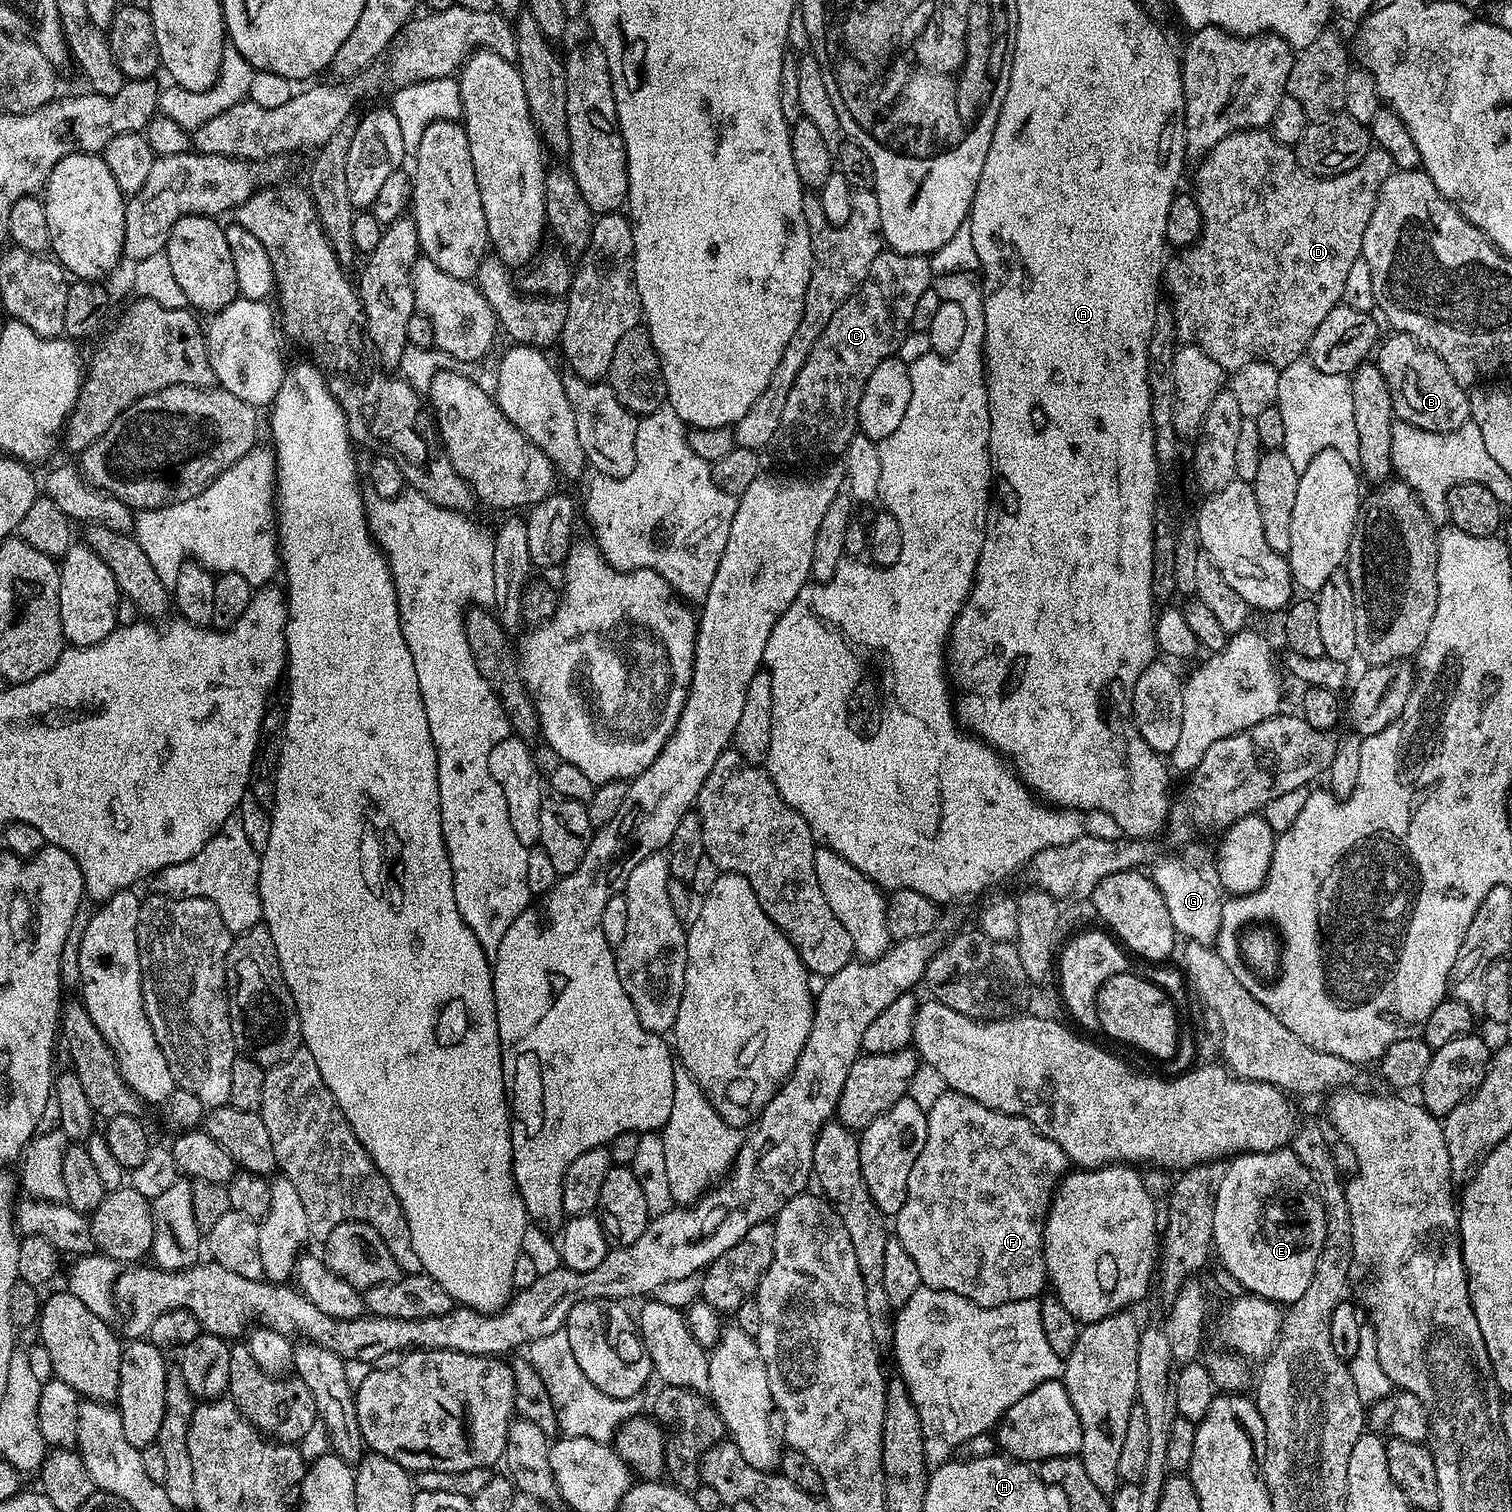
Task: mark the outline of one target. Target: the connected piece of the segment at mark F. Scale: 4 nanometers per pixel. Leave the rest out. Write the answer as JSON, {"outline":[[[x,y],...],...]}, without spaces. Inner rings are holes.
{"outline":[[[946,1091],[942,1094],[942,1098],[938,1098],[938,1102],[934,1102],[934,1106],[930,1106],[926,1111],[928,1114],[926,1146],[922,1146],[922,1154],[918,1154],[918,1159],[914,1162],[914,1170],[910,1170],[910,1182],[906,1186],[906,1202],[894,1218],[895,1239],[900,1240],[902,1246],[906,1246],[910,1258],[914,1258],[914,1262],[918,1265],[921,1285],[934,1290],[950,1290],[954,1294],[962,1294],[970,1298],[970,1302],[978,1302],[978,1306],[987,1308],[997,1308],[1019,1300],[1037,1299],[1049,1283],[1044,1257],[1044,1223],[1052,1205],[1052,1197],[1055,1196],[1061,1180],[1069,1171],[1068,1155],[1062,1150],[1062,1146],[1058,1146],[1058,1142],[1046,1138],[1026,1118],[990,1110],[982,1106],[982,1102],[966,1094]]]}

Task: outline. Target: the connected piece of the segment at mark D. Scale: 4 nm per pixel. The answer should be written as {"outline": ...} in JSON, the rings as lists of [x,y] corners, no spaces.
{"outline":[[[1247,128],[1244,132],[1235,132],[1222,138],[1222,142],[1211,148],[1197,164],[1200,165],[1196,168],[1194,195],[1198,210],[1202,210],[1202,230],[1199,238],[1189,248],[1179,249],[1175,253],[1176,257],[1173,260],[1171,257],[1165,263],[1162,277],[1163,287],[1168,287],[1168,292],[1172,295],[1170,311],[1176,323],[1177,337],[1184,344],[1195,344],[1203,352],[1210,354],[1210,358],[1214,358],[1214,362],[1218,362],[1218,366],[1225,370],[1235,370],[1255,360],[1272,364],[1278,369],[1285,368],[1287,364],[1293,364],[1305,355],[1316,328],[1343,301],[1346,274],[1350,274],[1350,266],[1354,266],[1354,262],[1361,259],[1362,238],[1366,234],[1370,214],[1374,212],[1380,187],[1394,170],[1390,154],[1373,146],[1369,148],[1366,158],[1362,158],[1362,162],[1354,166],[1354,170],[1343,172],[1341,176],[1311,176],[1306,170],[1302,170],[1302,166],[1298,166],[1295,151],[1287,144],[1278,143],[1272,137],[1271,131]]]}

